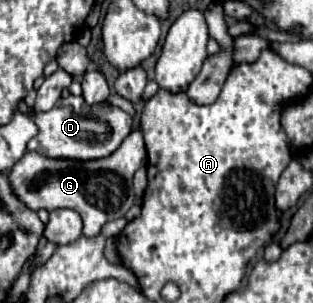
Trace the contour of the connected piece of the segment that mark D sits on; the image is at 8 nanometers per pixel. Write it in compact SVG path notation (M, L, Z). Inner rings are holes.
M74 95L60 97L50 111L36 113L32 115L32 119L34 123L38 123L38 135L28 143L28 149L52 159L90 161L108 157L120 147L124 137L132 131L132 117L124 113L120 107L114 107L110 103L88 105L82 97ZM104 123L110 127L110 131L104 131Z

